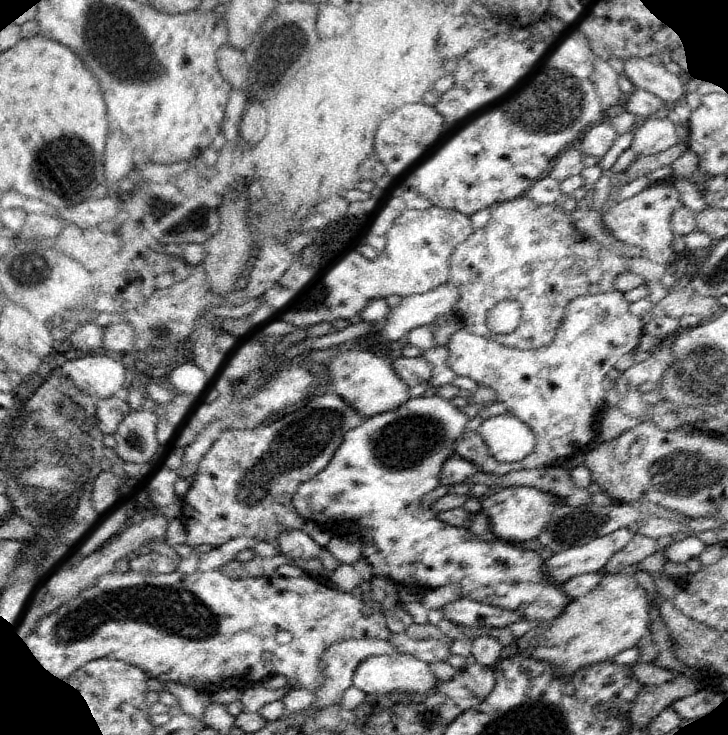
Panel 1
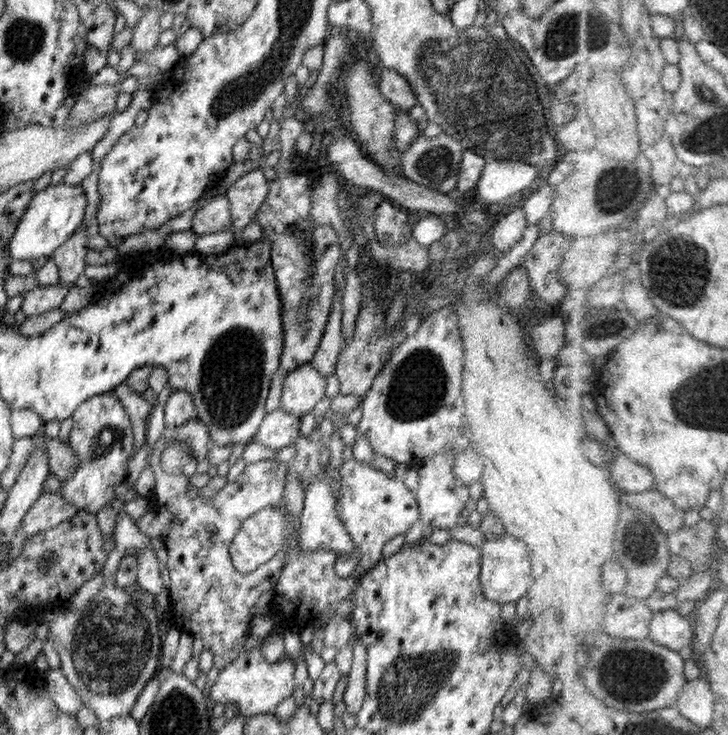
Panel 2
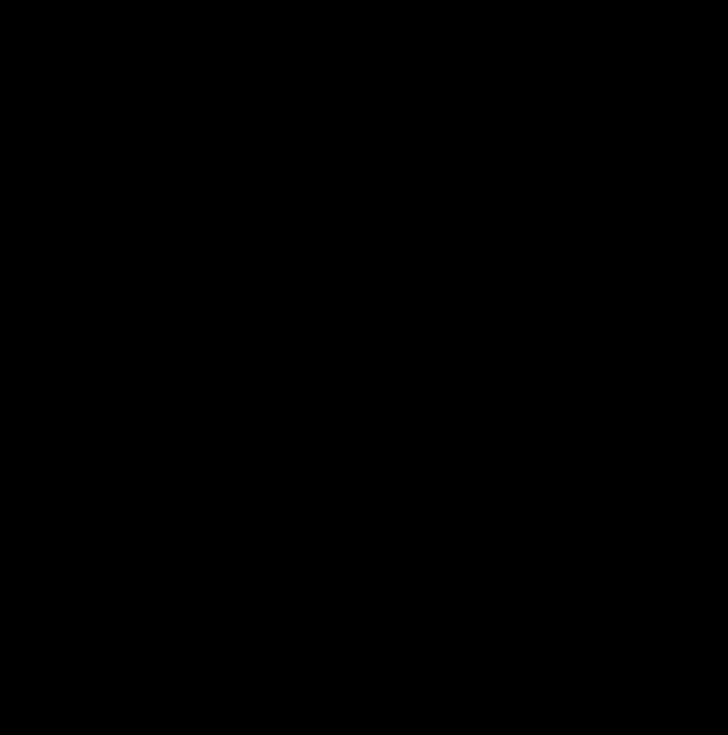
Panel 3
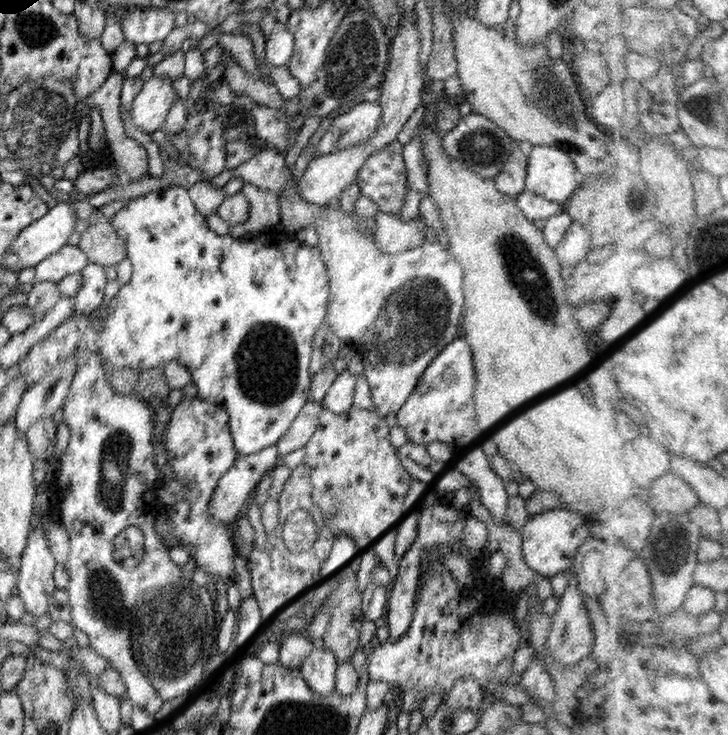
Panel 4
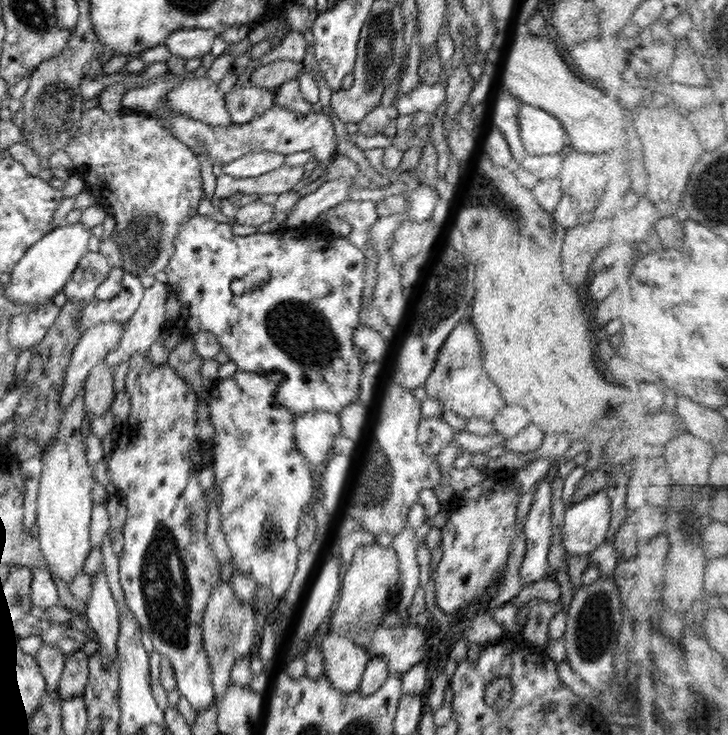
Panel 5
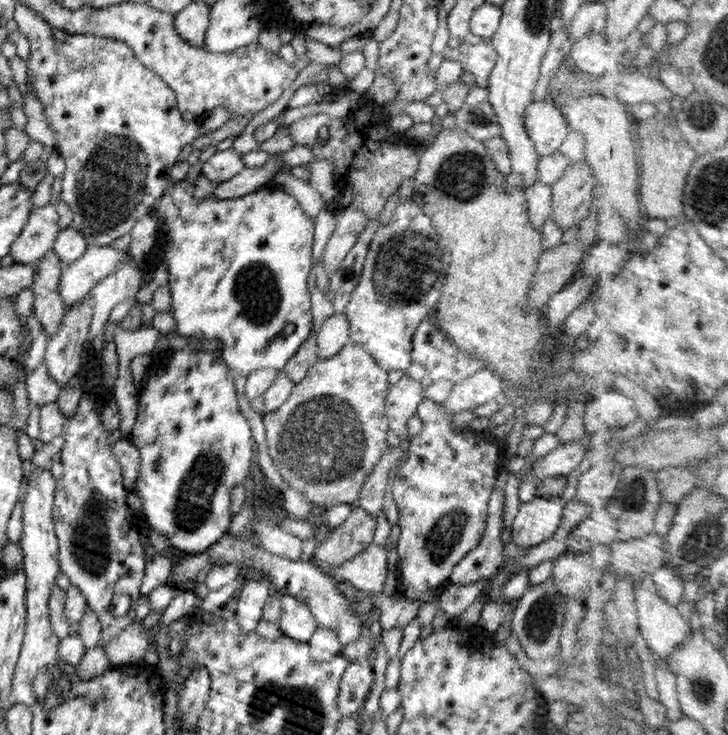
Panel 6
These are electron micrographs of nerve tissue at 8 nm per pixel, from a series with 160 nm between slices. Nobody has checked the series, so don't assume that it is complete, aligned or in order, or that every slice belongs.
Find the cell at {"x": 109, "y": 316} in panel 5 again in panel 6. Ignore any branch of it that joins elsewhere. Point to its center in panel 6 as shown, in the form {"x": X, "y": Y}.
{"x": 5, "y": 282}

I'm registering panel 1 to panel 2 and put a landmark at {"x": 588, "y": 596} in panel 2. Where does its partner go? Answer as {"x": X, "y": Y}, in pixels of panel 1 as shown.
{"x": 374, "y": 44}

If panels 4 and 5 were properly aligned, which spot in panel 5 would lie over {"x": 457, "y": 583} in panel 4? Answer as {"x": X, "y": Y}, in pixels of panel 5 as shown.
{"x": 498, "y": 573}

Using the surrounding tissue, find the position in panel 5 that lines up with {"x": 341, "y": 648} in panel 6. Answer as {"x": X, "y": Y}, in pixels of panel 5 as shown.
{"x": 385, "y": 676}

